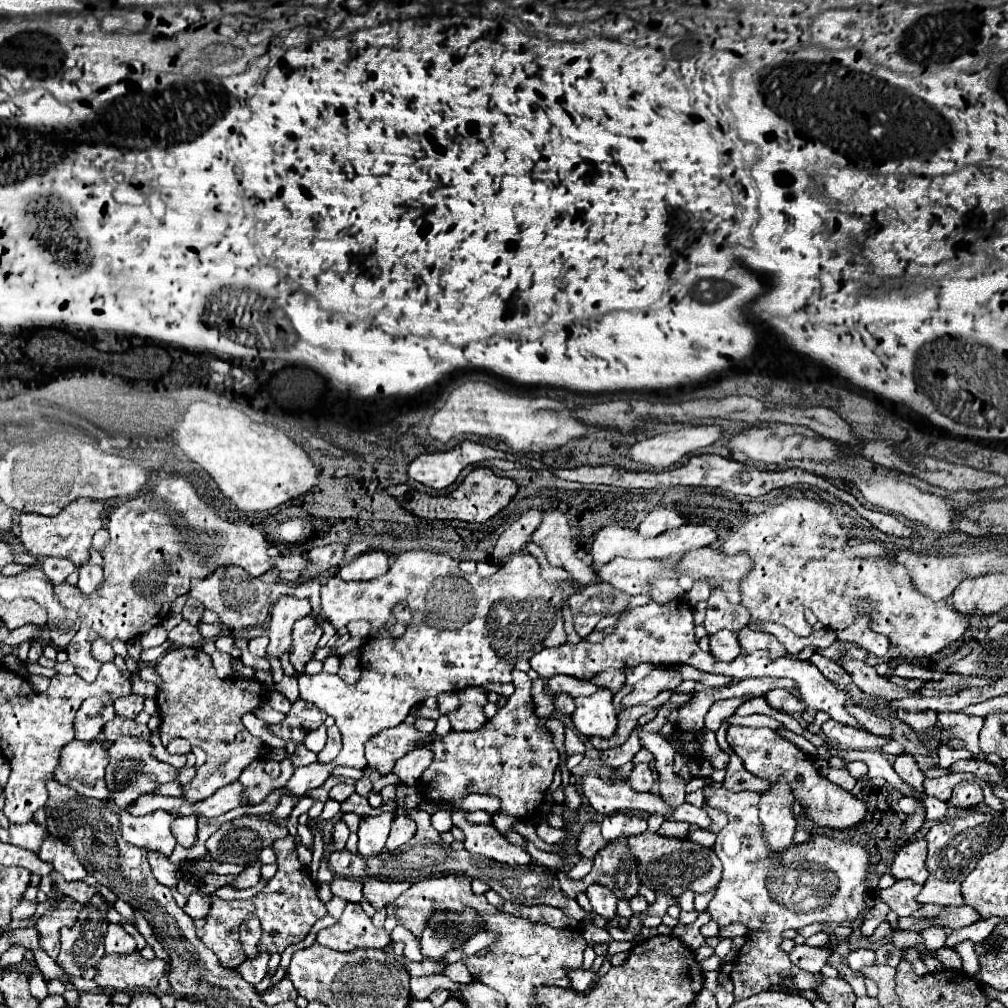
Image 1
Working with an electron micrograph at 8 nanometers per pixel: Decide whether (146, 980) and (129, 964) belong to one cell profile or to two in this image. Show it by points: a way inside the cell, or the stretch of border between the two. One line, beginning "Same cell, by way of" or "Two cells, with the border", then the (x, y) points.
Same cell, by way of (127, 973)

